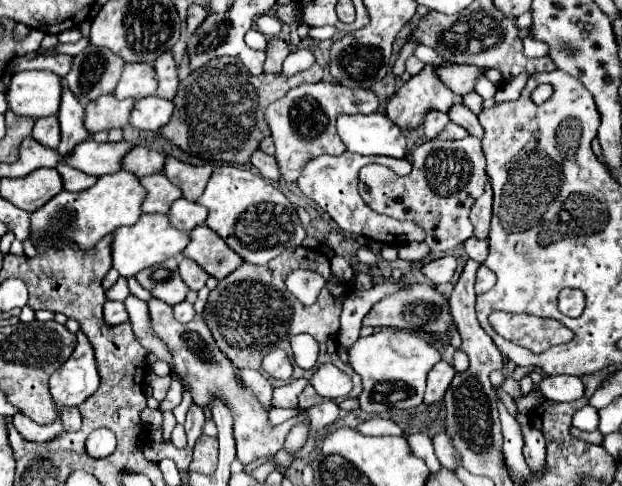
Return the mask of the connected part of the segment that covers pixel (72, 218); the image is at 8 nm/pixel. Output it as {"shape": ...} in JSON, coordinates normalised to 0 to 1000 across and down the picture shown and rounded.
{"shape":[[[193,350],[186,358],[161,362],[148,387],[141,387],[135,395],[100,391],[77,420],[71,420],[71,428],[51,436],[48,440],[48,453],[51,453],[48,490],[68,490],[71,481],[77,481],[84,490],[96,486],[103,494],[122,498],[132,514],[141,514],[161,490],[183,477],[186,469],[203,465],[203,461],[206,465],[219,461],[219,453],[228,440],[225,424],[228,424],[232,407],[235,407],[235,391],[212,354]]]}

